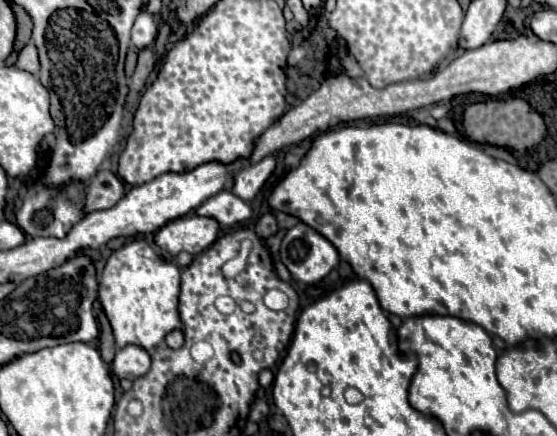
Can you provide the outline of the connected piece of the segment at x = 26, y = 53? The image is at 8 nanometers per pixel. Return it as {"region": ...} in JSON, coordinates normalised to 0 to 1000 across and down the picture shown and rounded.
{"region":[[[54,96],[50,106],[39,110],[29,151],[32,151],[36,161],[47,161],[47,165],[68,174],[68,165],[72,165],[72,142],[68,142],[68,115],[65,115],[61,96]]]}

